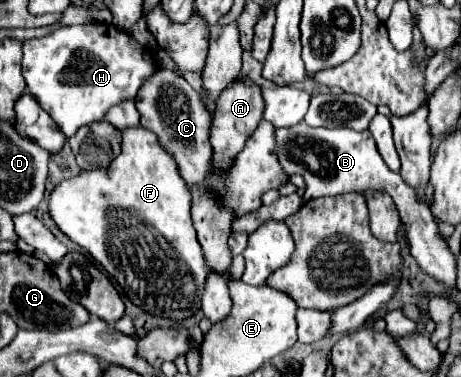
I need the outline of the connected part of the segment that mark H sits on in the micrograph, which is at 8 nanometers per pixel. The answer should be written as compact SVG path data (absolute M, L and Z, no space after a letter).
M112 24L68 26L24 42L22 76L26 88L66 138L74 136L80 126L104 120L112 106L136 98L140 86L150 80L156 70L158 62L154 54L142 48L130 32L122 32Z

